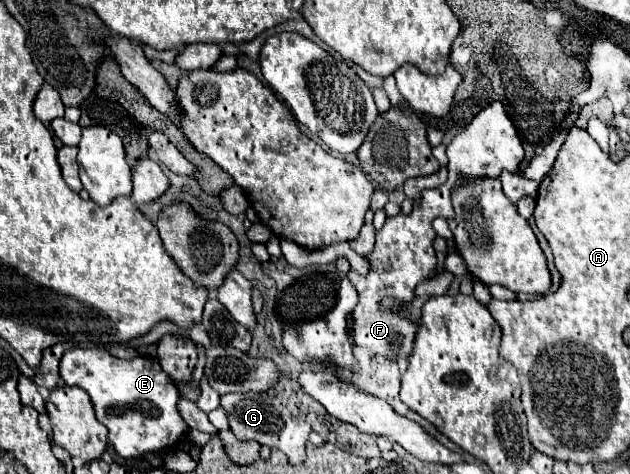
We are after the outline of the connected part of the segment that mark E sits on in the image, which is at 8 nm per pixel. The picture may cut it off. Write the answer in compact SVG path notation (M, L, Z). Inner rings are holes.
M71 348L61 358L59 374L67 386L79 386L91 396L97 420L109 428L109 442L121 458L175 448L189 430L177 410L179 390L155 358L121 360L103 348Z

